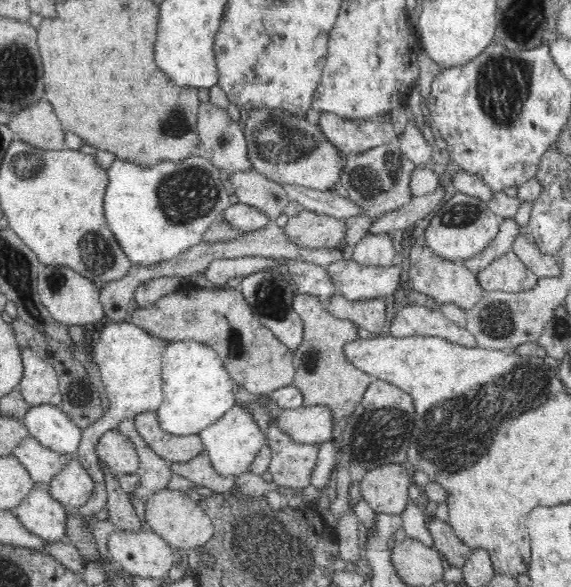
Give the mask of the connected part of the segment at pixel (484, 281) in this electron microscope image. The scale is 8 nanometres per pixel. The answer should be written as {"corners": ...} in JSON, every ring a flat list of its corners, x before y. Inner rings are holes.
{"corners":[[512,251,493,260,483,271,477,271,479,285,486,292,522,292,531,289,539,276]]}

